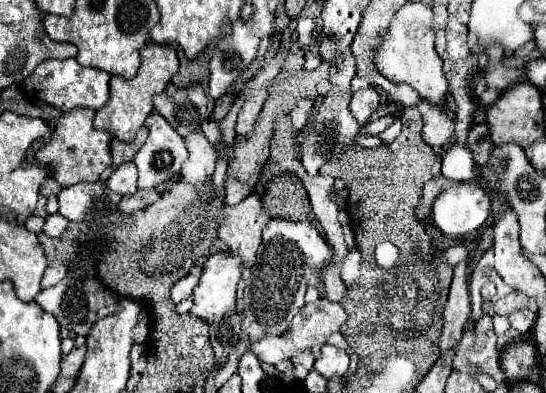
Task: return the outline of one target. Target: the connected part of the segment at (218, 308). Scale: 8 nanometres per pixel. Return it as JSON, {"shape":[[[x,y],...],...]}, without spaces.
{"shape":[[[231,250],[211,254],[203,266],[203,274],[199,278],[199,284],[193,290],[193,306],[189,314],[205,320],[205,322],[219,322],[235,314],[235,290],[237,282],[241,278],[241,262],[239,256]]]}

